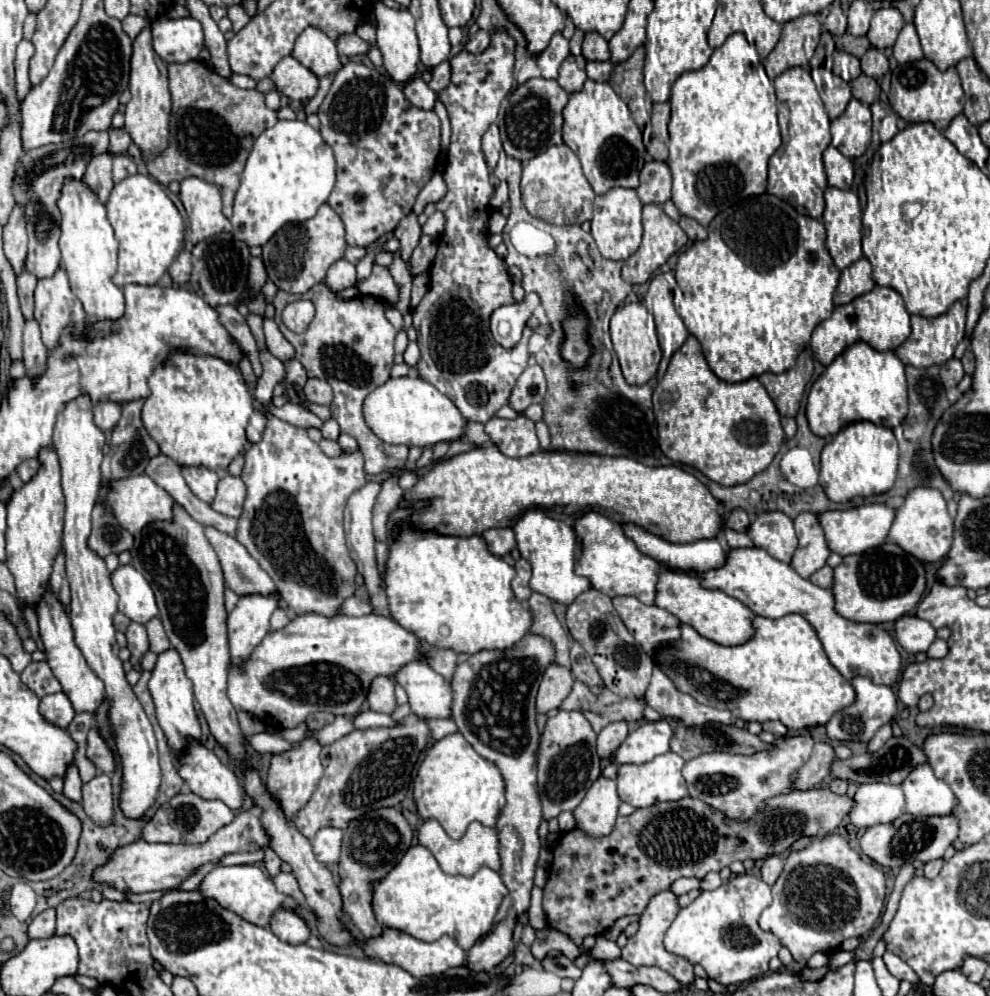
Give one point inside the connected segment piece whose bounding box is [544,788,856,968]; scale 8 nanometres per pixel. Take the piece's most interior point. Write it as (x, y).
(592, 882)

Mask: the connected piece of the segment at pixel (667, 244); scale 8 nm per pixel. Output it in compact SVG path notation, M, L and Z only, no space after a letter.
M646 204L642 210L642 225L643 236L642 244L640 248L624 262L624 268L622 268L622 278L630 284L644 284L652 278L652 274L672 256L676 254L678 250L682 250L682 246L688 242L688 236L684 234L684 230L674 222L670 220L662 206L656 206L656 204Z

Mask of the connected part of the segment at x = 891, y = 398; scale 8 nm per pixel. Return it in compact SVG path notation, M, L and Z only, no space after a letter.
M856 342L834 358L822 376L812 384L806 404L810 430L816 436L830 438L842 424L868 420L878 426L896 428L908 412L904 364L894 352L872 350L866 342Z

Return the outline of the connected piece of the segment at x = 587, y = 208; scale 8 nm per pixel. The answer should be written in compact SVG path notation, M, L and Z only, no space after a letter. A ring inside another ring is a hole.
M566 144L552 146L528 160L522 172L520 188L524 206L532 216L540 220L552 224L582 224L586 220L592 220L592 204L596 194L582 174L578 156Z

